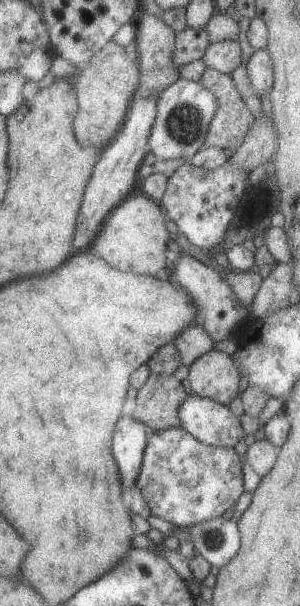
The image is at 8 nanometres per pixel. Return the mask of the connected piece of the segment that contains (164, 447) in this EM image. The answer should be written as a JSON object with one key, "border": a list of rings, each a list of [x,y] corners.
{"border":[[[172,428],[153,432],[150,437],[144,469],[138,480],[138,488],[156,517],[168,520],[175,528],[194,528],[202,522],[224,517],[237,510],[237,503],[244,492],[242,462],[235,448],[214,448],[201,442],[186,428]]]}

